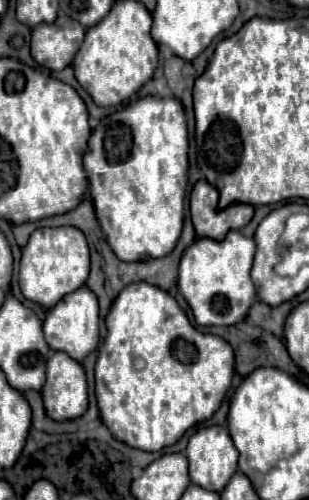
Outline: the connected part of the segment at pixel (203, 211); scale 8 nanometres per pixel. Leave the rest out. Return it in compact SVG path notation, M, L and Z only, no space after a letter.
M207 181L195 183L189 195L191 219L195 225L195 233L207 239L225 239L225 235L233 229L243 229L251 217L251 205L231 205L227 209L217 207L217 189L211 187Z

